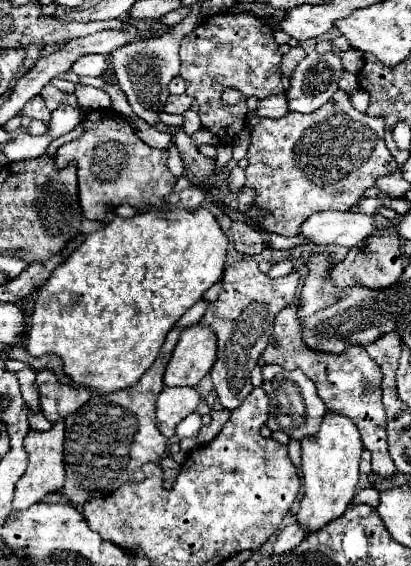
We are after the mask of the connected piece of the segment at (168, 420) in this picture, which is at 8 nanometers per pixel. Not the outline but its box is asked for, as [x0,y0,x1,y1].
[156,387,200,437]

